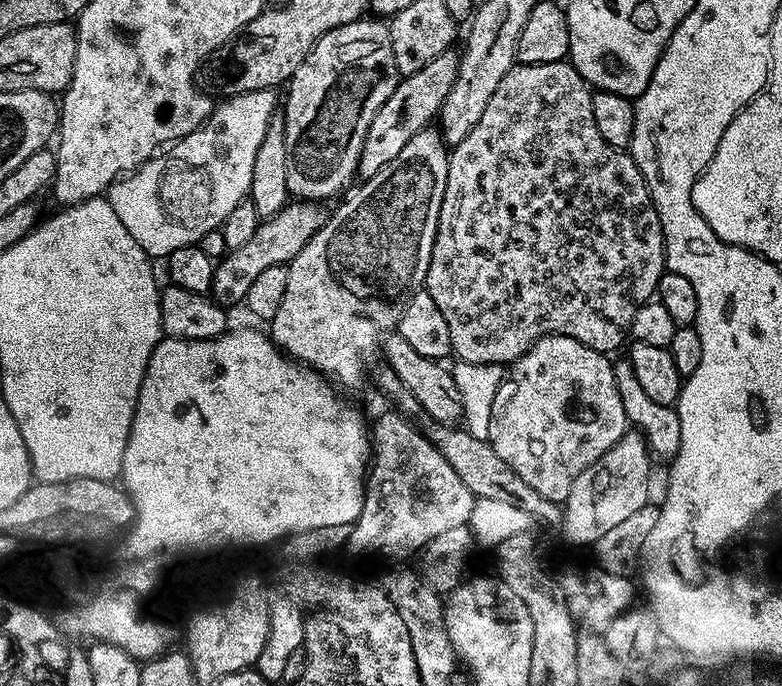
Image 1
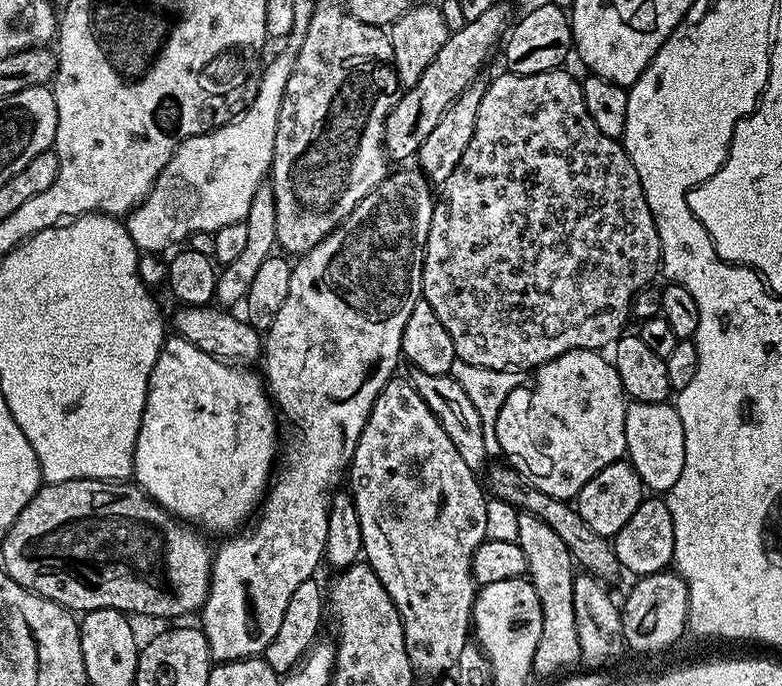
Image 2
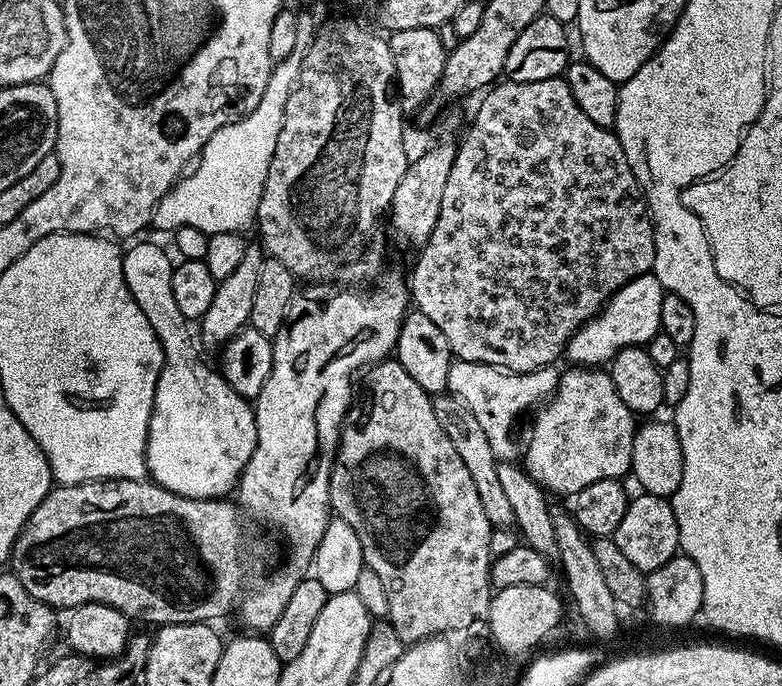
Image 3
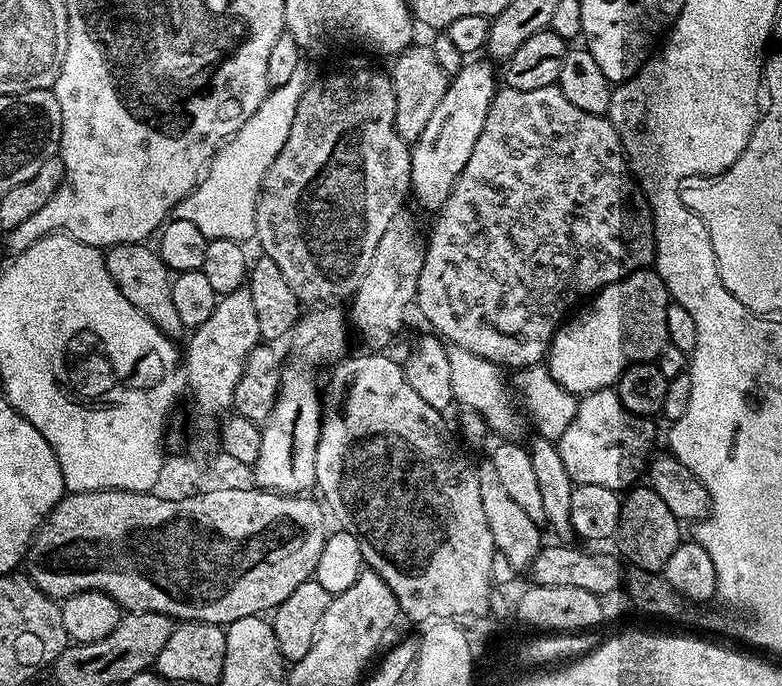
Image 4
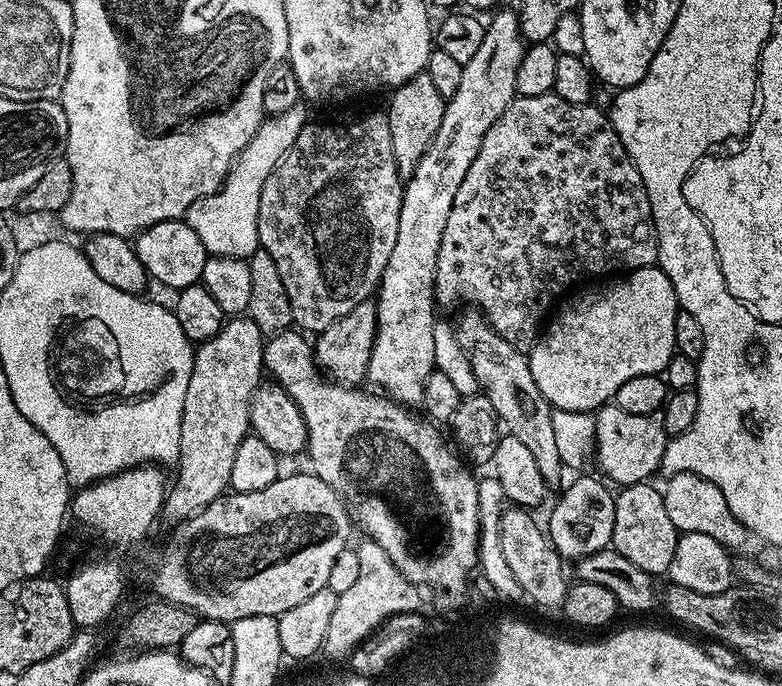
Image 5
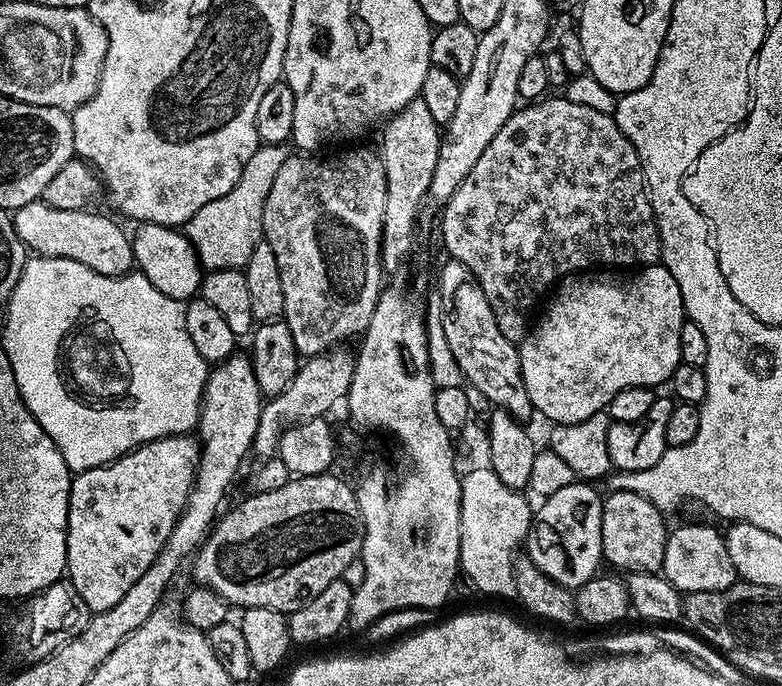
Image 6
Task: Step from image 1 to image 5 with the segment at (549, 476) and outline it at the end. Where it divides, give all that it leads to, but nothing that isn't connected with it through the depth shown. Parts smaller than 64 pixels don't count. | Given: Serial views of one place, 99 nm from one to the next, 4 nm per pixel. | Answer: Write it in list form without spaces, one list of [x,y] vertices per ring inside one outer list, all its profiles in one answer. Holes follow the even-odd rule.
[[[609,402],[595,413],[595,417],[594,464],[605,472],[603,475],[613,485],[642,484],[652,478],[655,472],[661,471],[662,454],[670,438],[664,429],[664,418],[660,412],[626,414],[626,410],[622,410],[614,402]]]

